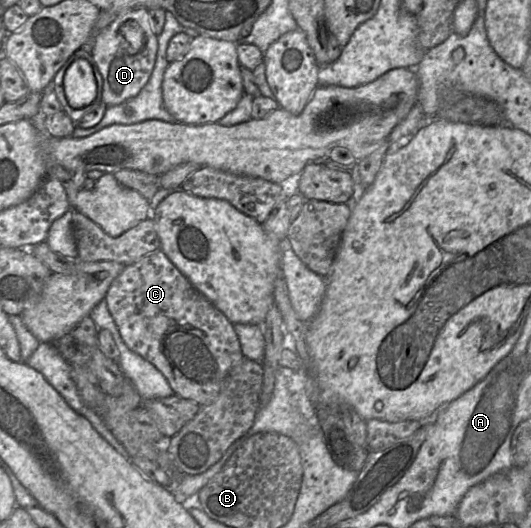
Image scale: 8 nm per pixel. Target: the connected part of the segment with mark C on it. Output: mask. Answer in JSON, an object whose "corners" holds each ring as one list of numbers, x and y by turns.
{"corners":[[159,249,135,263,126,265,123,271,112,281,107,293,106,302,109,311,118,327,120,335,126,345,135,353,153,364,166,378,174,394,196,402,200,407,212,403,218,397,224,379,228,373,237,366,244,358,239,338,235,332,234,324,217,309,191,282,181,273,181,271,170,261,166,254]]}

